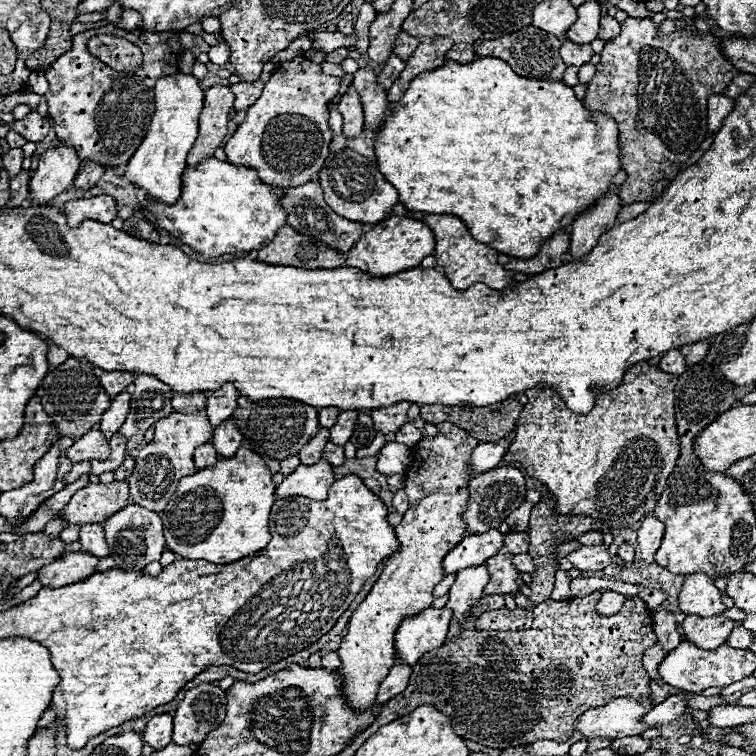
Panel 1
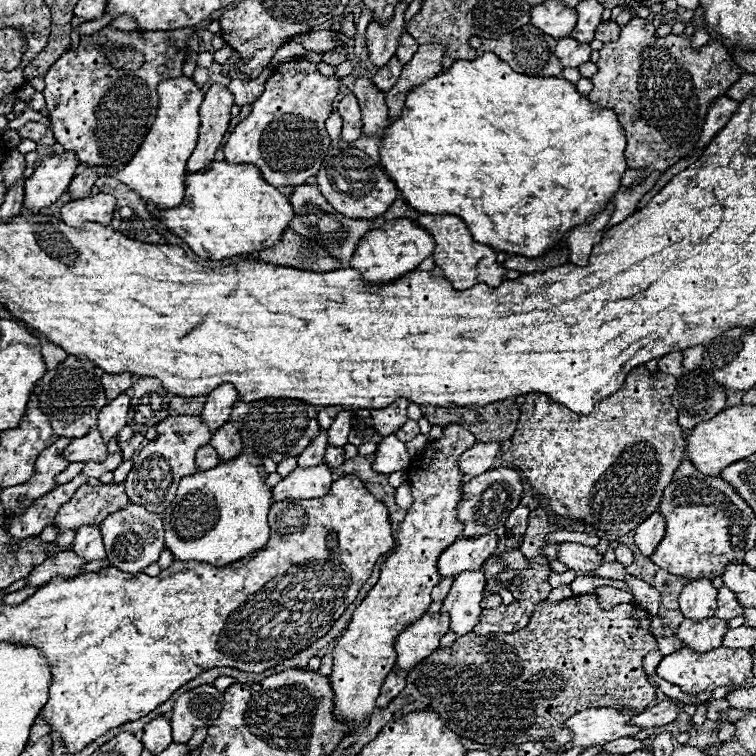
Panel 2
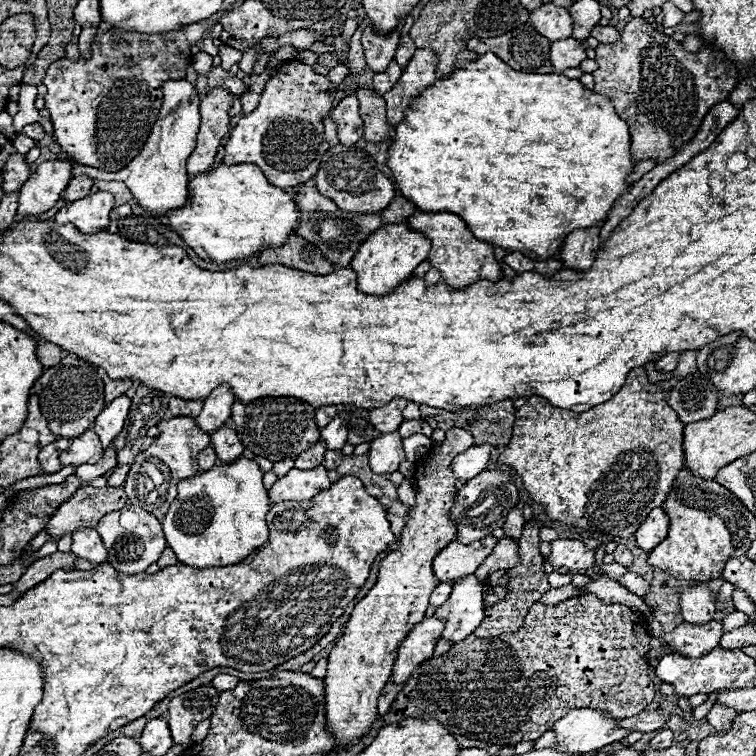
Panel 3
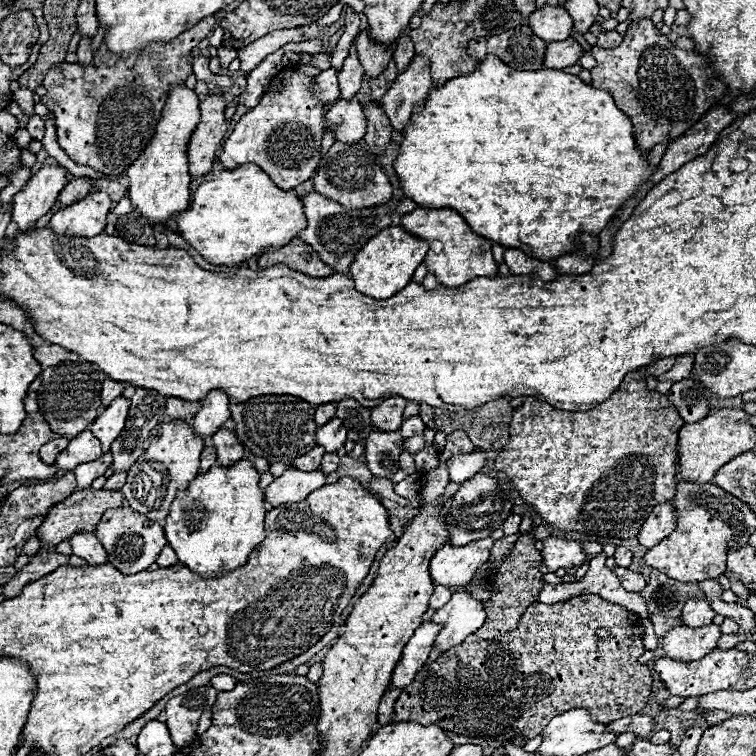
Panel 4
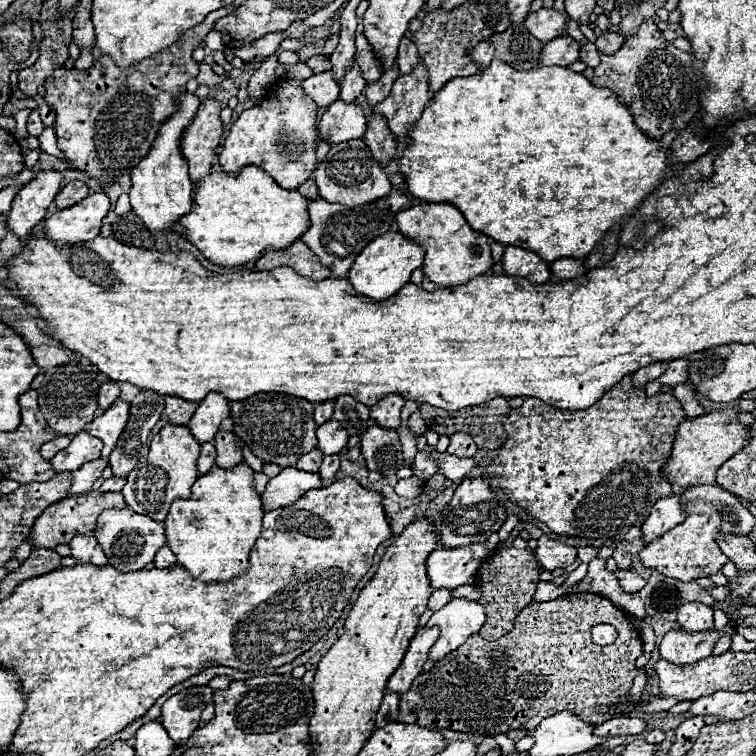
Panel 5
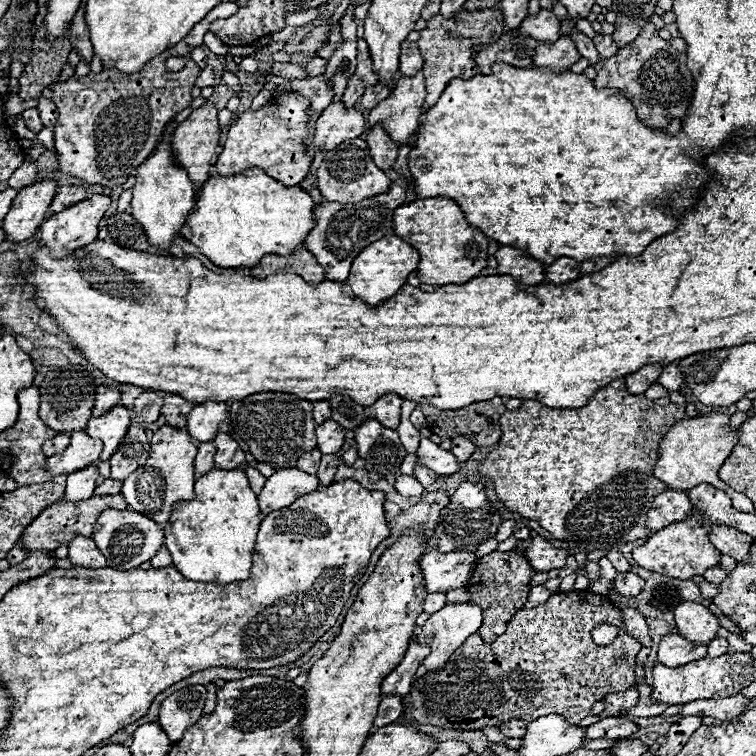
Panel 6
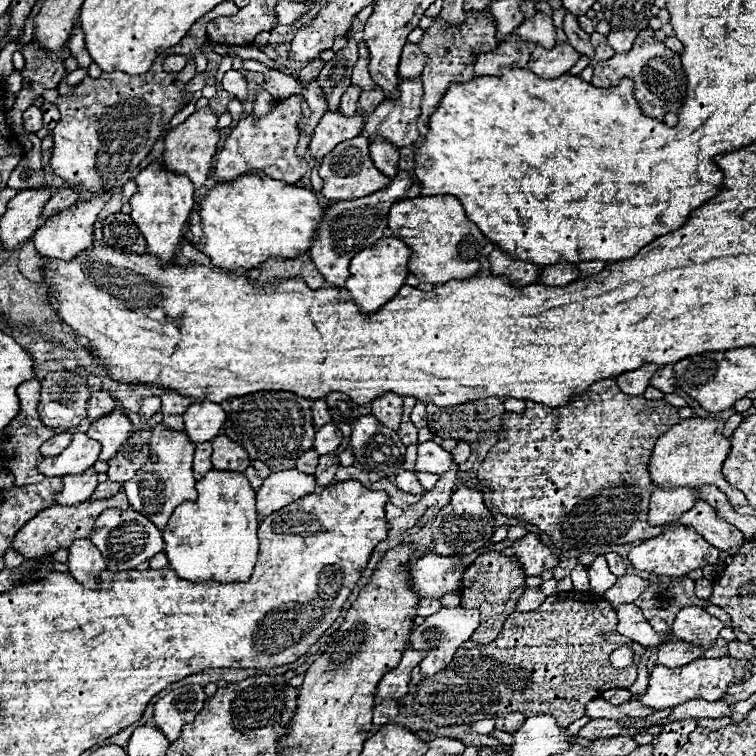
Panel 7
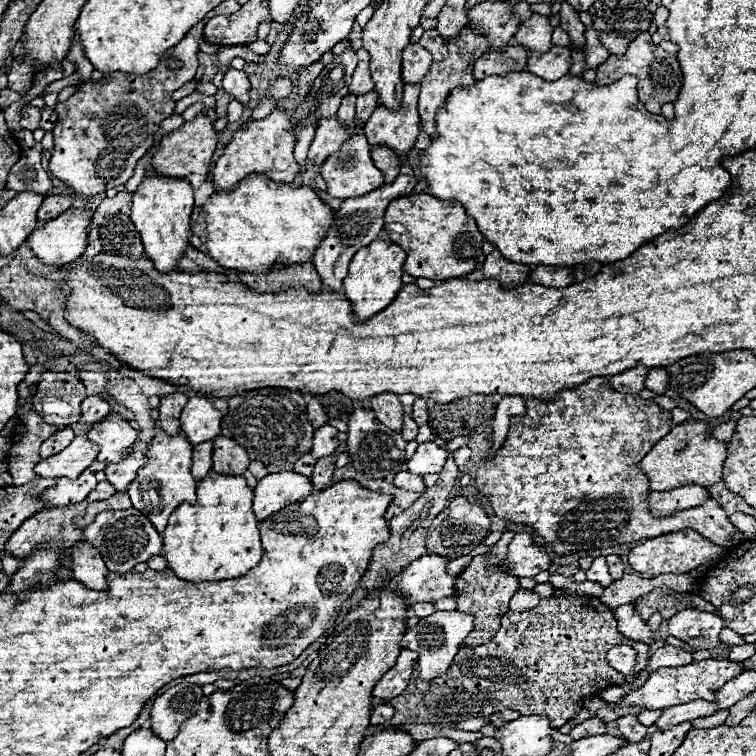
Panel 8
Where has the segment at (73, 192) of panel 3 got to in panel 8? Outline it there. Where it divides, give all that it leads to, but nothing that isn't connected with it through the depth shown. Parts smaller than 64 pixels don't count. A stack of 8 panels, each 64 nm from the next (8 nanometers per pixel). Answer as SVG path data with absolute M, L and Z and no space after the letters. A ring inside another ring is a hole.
M56 194L56 196L48 196L40 210L38 210L38 222L48 222L52 218L56 218L58 214L62 214L64 210L72 208L74 196L72 194Z

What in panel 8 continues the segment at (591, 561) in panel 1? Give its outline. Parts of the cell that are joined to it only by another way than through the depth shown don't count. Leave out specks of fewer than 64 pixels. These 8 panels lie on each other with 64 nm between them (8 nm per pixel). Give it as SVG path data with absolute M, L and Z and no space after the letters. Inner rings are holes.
M516 534L508 544L508 556L502 560L502 566L512 570L518 578L534 578L542 570L548 570L550 564L548 550L536 546L530 534Z

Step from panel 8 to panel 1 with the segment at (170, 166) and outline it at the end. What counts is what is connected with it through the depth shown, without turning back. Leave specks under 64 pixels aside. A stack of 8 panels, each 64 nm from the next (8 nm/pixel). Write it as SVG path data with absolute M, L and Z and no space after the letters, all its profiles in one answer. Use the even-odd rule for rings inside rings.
M214 84L204 94L204 108L200 114L200 132L188 154L188 166L196 166L204 158L214 156L214 150L220 148L224 136L228 134L228 112L234 104L234 94L228 86Z

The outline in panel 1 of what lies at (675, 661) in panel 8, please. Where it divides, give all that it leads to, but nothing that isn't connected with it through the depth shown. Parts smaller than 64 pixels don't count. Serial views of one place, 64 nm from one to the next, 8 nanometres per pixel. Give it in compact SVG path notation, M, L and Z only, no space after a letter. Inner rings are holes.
M686 616L682 622L684 638L692 644L698 644L698 648L714 650L720 644L724 644L734 628L734 620L724 616Z

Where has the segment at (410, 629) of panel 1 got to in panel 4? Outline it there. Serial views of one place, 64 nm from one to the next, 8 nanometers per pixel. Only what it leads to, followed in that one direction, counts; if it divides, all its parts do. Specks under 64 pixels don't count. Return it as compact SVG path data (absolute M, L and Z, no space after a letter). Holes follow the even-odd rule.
M422 622L416 630L414 636L406 642L400 660L392 672L392 684L390 686L408 686L414 680L414 674L418 672L420 666L426 664L428 654L434 646L434 640L438 632L442 630L442 624L436 622Z

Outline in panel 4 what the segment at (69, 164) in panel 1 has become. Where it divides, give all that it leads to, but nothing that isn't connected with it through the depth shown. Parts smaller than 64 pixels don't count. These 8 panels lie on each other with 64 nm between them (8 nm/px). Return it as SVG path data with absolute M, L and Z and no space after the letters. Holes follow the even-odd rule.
M44 166L32 174L22 190L14 196L12 220L18 230L32 228L38 218L48 214L66 182L64 166Z

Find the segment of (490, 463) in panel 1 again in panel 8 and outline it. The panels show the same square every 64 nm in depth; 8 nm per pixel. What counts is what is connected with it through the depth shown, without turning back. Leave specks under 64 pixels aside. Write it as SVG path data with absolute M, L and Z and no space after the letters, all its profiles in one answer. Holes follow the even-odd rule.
M424 442L418 446L416 454L408 462L408 471L424 476L427 474L439 473L446 463L446 450L436 446L434 442Z

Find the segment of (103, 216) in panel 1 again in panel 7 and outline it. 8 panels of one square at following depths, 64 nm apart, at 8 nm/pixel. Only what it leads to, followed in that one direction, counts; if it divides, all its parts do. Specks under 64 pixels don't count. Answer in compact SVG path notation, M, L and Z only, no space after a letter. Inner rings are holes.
M106 191L102 196L94 196L86 202L76 202L76 206L70 206L70 208L62 210L60 214L50 216L32 236L38 254L54 258L54 260L72 260L74 256L78 256L78 252L90 248L92 236L94 236L94 222L98 220L102 208L106 206L106 202L110 200L111 196L112 194Z

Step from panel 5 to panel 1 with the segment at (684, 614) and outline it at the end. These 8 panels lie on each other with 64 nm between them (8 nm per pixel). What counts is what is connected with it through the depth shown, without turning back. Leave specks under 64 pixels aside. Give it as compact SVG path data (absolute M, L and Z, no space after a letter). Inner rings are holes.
M706 572L686 574L684 586L680 590L680 610L694 616L716 616L726 610L722 604L722 594L714 586L714 578Z

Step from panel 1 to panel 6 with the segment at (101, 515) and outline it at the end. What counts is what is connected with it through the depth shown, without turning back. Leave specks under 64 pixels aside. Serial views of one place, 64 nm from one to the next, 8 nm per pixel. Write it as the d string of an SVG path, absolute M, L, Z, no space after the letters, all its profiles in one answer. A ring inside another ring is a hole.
M122 494L92 496L92 498L80 500L80 502L54 502L52 506L44 508L42 514L38 514L34 518L34 522L22 534L20 542L30 552L34 552L34 550L56 550L58 546L68 544L76 536L92 536L98 514L102 510L108 510L108 508L128 508L128 504L126 504Z

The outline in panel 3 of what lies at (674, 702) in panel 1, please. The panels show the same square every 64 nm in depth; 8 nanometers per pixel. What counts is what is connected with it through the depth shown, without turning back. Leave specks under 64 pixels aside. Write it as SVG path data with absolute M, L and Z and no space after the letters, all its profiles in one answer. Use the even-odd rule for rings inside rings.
M658 708L658 710L644 710L642 714L636 714L632 718L620 720L620 726L628 728L628 730L636 730L636 732L646 732L648 734L648 732L654 732L654 730L662 728L670 720L672 714L674 712L662 710L662 708Z

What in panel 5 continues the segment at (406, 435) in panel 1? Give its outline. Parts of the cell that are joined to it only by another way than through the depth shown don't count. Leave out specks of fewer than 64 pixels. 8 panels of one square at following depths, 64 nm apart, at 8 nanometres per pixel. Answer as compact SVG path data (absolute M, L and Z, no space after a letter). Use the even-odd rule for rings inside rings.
M414 412L410 418L408 418L408 428L410 428L410 432L412 434L416 434L416 436L420 436L420 434L424 434L428 428L426 428L426 422L422 420L422 416L420 416L420 412Z

